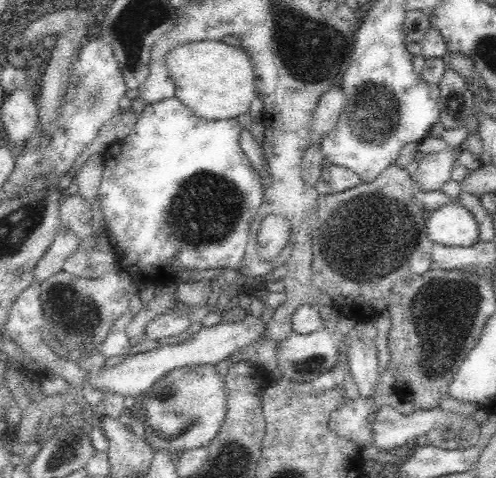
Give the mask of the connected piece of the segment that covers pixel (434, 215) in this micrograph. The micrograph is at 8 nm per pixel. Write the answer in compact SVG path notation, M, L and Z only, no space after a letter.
M458 200L426 215L427 235L433 243L465 247L479 241L478 222Z

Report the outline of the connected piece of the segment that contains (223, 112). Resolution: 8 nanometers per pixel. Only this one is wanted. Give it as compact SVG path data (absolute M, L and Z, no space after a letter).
M221 40L182 43L169 50L164 61L175 86L175 97L198 118L229 119L249 112L257 92L250 57L242 48L235 48Z

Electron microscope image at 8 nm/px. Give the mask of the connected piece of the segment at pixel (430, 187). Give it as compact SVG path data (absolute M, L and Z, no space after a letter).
M447 148L436 155L424 155L420 165L412 175L417 191L442 191L446 182L451 180L453 164L458 150Z

